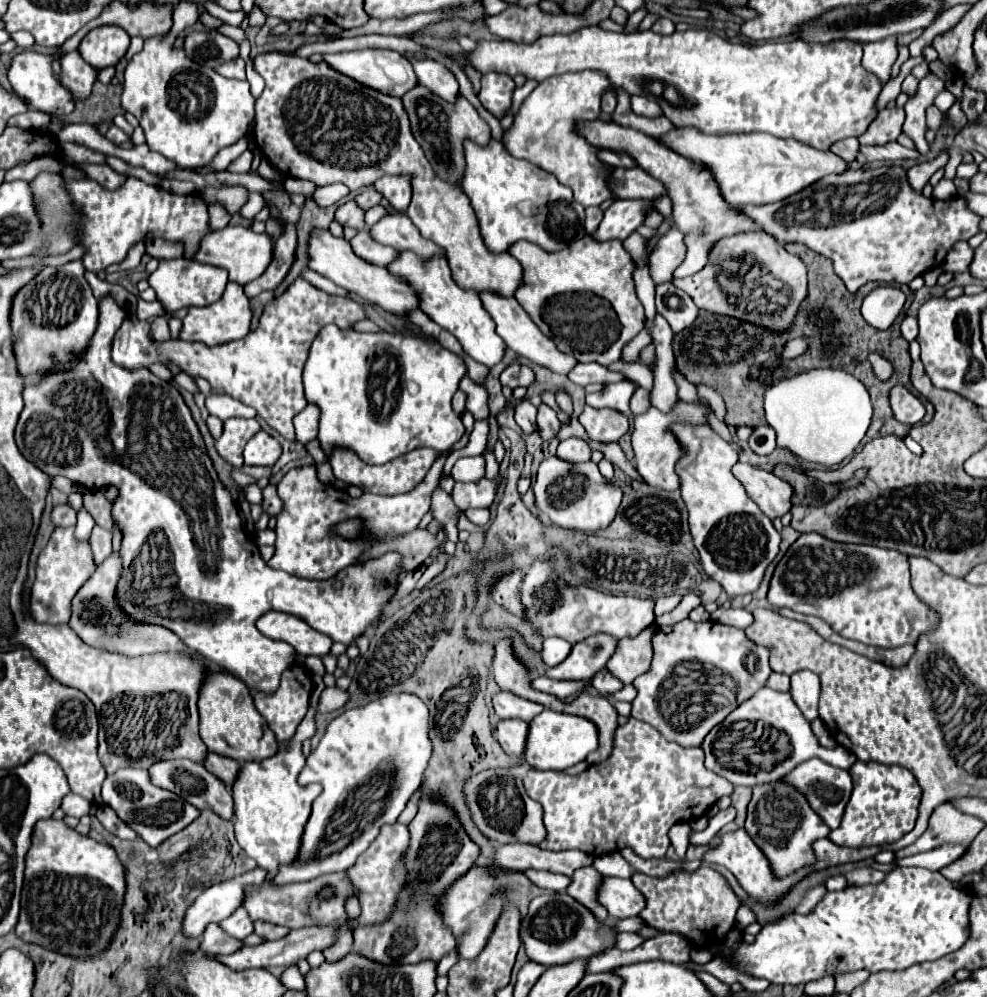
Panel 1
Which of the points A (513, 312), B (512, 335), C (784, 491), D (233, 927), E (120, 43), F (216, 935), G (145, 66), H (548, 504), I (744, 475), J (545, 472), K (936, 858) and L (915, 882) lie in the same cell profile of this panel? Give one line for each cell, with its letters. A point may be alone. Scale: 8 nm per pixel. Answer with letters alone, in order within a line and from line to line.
A B
C I
D
E
F
G
H J
K
L

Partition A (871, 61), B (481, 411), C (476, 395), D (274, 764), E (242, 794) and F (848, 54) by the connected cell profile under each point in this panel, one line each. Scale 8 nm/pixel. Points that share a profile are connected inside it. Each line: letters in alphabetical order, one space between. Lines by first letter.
A
B C
D E
F

